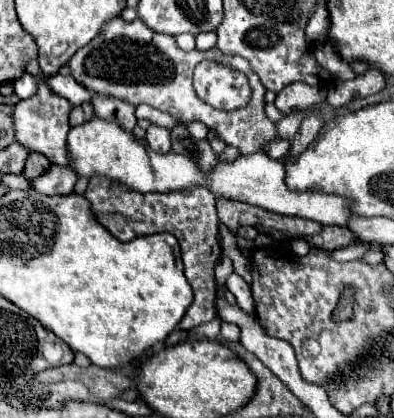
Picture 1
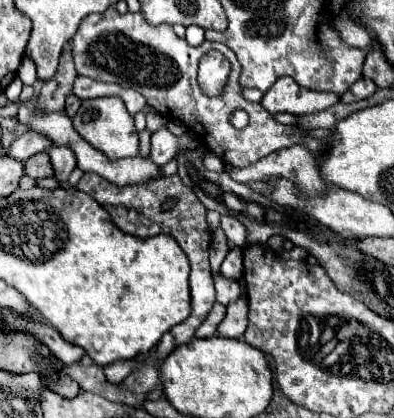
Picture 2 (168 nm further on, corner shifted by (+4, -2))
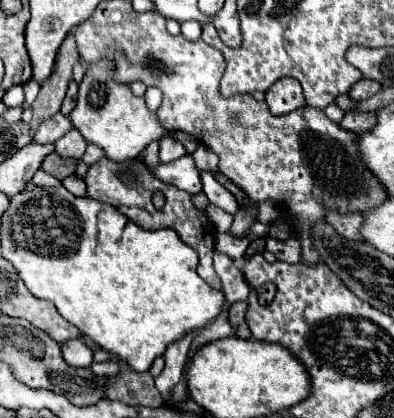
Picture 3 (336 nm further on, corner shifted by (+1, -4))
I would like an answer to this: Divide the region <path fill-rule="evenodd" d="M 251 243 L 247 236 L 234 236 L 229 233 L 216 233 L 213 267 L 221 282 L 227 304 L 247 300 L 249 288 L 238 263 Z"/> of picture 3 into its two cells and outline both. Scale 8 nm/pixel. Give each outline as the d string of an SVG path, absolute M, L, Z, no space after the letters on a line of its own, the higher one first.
M216 233L215 236L215 250L222 251L229 259L240 263L246 249L251 243L251 239L247 236L234 236L229 233Z
M215 250L213 256L213 267L221 282L227 304L247 300L249 288L244 280L242 270L239 269L235 260L229 259L222 251Z

